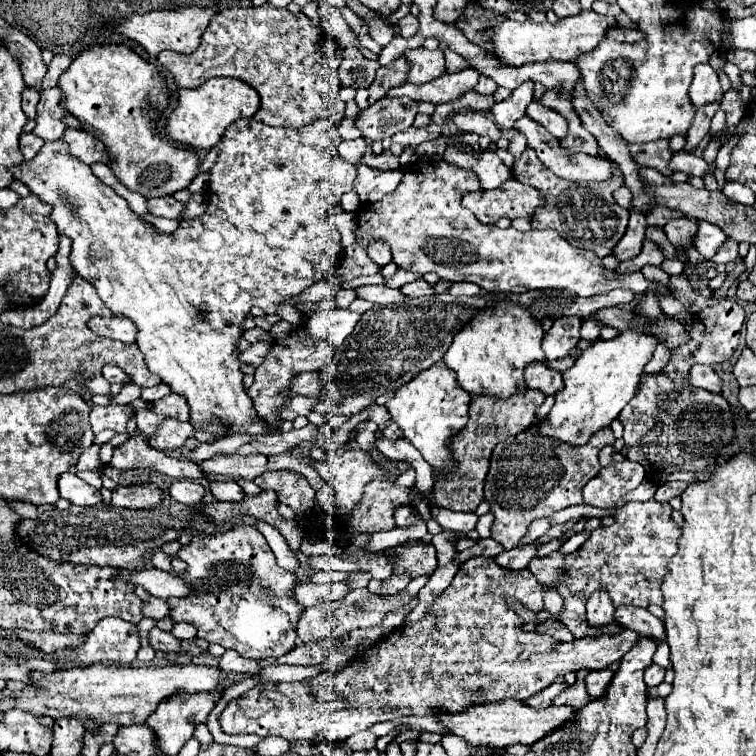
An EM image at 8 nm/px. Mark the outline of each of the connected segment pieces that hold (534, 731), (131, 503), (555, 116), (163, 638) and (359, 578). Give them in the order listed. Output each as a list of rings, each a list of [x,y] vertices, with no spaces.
[[[505,699],[499,703],[489,703],[489,705],[475,705],[465,709],[463,713],[457,715],[447,715],[447,713],[437,713],[435,717],[453,729],[455,735],[463,737],[469,745],[489,745],[489,747],[509,747],[511,743],[523,743],[523,745],[533,745],[537,739],[543,739],[549,735],[549,731],[555,731],[557,727],[563,727],[573,719],[577,709],[573,707],[547,707],[547,709],[533,709],[521,701],[515,699]]]
[[[153,483],[149,485],[129,485],[129,487],[117,487],[113,491],[111,505],[115,507],[127,507],[127,509],[151,509],[161,503],[161,489]]]
[[[534,99],[526,109],[526,115],[535,119],[539,125],[543,125],[555,139],[563,139],[567,135],[567,121],[553,109],[543,107],[537,99]]]
[[[153,627],[149,631],[149,645],[155,649],[155,651],[163,651],[163,653],[179,653],[181,647],[179,647],[179,639],[175,639],[171,633],[167,631],[161,631],[159,627]]]
[[[351,573],[351,575],[347,577],[347,583],[351,585],[351,589],[367,587],[369,581],[371,581],[371,573]]]

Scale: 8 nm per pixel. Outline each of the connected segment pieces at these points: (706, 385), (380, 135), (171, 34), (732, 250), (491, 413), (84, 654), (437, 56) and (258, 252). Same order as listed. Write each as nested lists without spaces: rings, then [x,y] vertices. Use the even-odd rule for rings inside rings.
[[[697,365],[689,369],[689,383],[693,387],[711,391],[711,393],[719,393],[721,391],[721,379],[717,377],[717,373],[711,367],[705,365]]]
[[[379,99],[369,109],[361,111],[355,119],[355,127],[367,141],[391,139],[395,133],[413,125],[417,115],[417,103],[411,99]]]
[[[179,7],[179,9],[171,9],[171,11],[151,11],[145,15],[133,15],[129,19],[125,19],[119,27],[117,33],[135,39],[139,45],[145,47],[145,51],[151,57],[157,57],[161,51],[169,49],[169,51],[177,51],[177,53],[193,53],[199,47],[201,35],[205,33],[205,27],[209,25],[211,17],[215,15],[215,9],[207,9],[207,7]]]
[[[725,239],[725,243],[721,245],[721,249],[711,257],[711,261],[715,265],[727,265],[731,261],[737,261],[739,259],[739,251],[737,251],[739,243],[733,241],[733,239]]]
[[[527,391],[511,395],[509,399],[489,399],[489,395],[477,395],[471,399],[469,423],[453,437],[449,443],[453,459],[457,459],[457,471],[453,475],[435,475],[435,483],[429,495],[421,493],[429,505],[451,509],[451,511],[475,511],[483,497],[483,483],[489,469],[491,451],[501,439],[527,431],[533,423],[535,409],[545,401],[545,395],[539,391]]]
[[[117,617],[103,619],[97,627],[87,633],[81,647],[57,651],[57,661],[77,661],[83,665],[91,663],[131,663],[139,651],[139,631],[133,623]]]
[[[419,47],[419,49],[407,51],[403,57],[413,63],[411,71],[409,71],[411,83],[417,83],[417,85],[427,83],[445,73],[445,55],[441,49],[427,51],[427,49]]]
[[[243,117],[243,119],[233,121],[225,129],[223,139],[217,143],[217,151],[219,151],[217,163],[209,171],[209,185],[207,185],[209,203],[207,203],[207,211],[201,217],[195,217],[191,221],[181,221],[179,229],[173,231],[173,233],[169,233],[169,235],[159,233],[147,221],[141,221],[139,215],[135,215],[129,209],[129,205],[127,205],[125,199],[121,199],[111,187],[103,185],[93,175],[93,171],[91,171],[89,165],[81,163],[79,159],[75,159],[69,153],[69,145],[63,139],[59,139],[59,141],[45,141],[45,145],[41,147],[41,151],[31,161],[23,161],[21,167],[13,167],[13,179],[25,183],[33,195],[37,195],[41,201],[45,201],[45,203],[49,203],[53,207],[51,221],[57,225],[59,235],[65,235],[65,237],[71,239],[69,261],[71,261],[73,269],[77,271],[79,277],[83,277],[85,281],[89,281],[97,289],[101,301],[111,309],[113,315],[129,317],[139,327],[137,345],[139,345],[141,353],[145,355],[145,363],[147,363],[149,371],[155,373],[155,375],[159,375],[161,381],[165,385],[169,385],[173,393],[183,395],[187,399],[187,405],[189,405],[189,411],[191,411],[191,423],[205,423],[211,417],[219,417],[219,419],[223,419],[223,423],[231,425],[229,431],[225,431],[225,435],[229,435],[229,433],[261,435],[261,433],[267,433],[267,427],[265,427],[263,419],[257,415],[257,411],[253,409],[253,401],[249,399],[249,395],[247,395],[247,391],[243,387],[243,373],[241,373],[239,349],[237,349],[237,341],[243,335],[241,325],[243,325],[245,317],[249,315],[251,307],[259,305],[265,313],[275,313],[285,301],[289,301],[291,297],[299,295],[303,289],[307,289],[309,285],[313,285],[315,281],[319,281],[323,275],[331,273],[333,265],[337,265],[339,251],[341,251],[341,235],[339,235],[339,231],[335,231],[335,241],[333,241],[329,229],[325,227],[327,225],[325,219],[331,213],[334,213],[334,208],[341,201],[341,195],[353,189],[353,181],[355,181],[355,175],[357,175],[357,165],[345,163],[341,159],[341,155],[339,155],[339,145],[343,141],[339,137],[339,133],[337,133],[337,127],[331,121],[325,121],[325,119],[323,121],[315,119],[315,123],[307,123],[305,127],[299,127],[299,129],[269,127],[269,125],[263,125],[263,123],[255,121],[253,117],[249,117],[249,119]]]

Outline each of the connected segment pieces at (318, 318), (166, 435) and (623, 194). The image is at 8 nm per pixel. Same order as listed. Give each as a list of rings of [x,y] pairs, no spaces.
[[[331,309],[331,311],[319,311],[313,313],[307,319],[307,331],[313,339],[325,339],[331,341],[335,347],[339,347],[345,337],[353,331],[353,327],[359,321],[359,313],[343,311],[343,309]]]
[[[169,419],[161,425],[159,433],[149,439],[149,445],[157,451],[169,453],[169,451],[181,447],[191,435],[193,435],[193,425],[191,423],[181,423],[181,421]]]
[[[623,185],[623,187],[619,187],[615,193],[613,193],[613,197],[615,197],[615,201],[617,201],[617,205],[621,205],[621,207],[629,207],[631,205],[631,201],[633,201],[633,195],[631,195],[631,191]]]

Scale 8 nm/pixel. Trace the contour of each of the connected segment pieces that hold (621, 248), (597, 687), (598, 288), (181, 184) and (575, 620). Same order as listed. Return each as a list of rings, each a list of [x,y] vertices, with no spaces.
[[[633,211],[631,217],[629,217],[627,233],[617,243],[617,247],[613,247],[613,255],[617,257],[617,261],[629,261],[629,259],[637,257],[637,253],[641,253],[641,245],[643,245],[643,239],[645,239],[645,229],[647,229],[645,215],[641,215],[639,211]]]
[[[605,669],[605,671],[591,671],[591,673],[585,677],[589,695],[591,695],[593,699],[605,695],[605,687],[609,687],[609,679],[613,679],[613,671],[611,671],[611,669]]]
[[[417,159],[403,171],[399,187],[377,203],[361,205],[357,211],[355,241],[367,249],[373,241],[385,241],[391,249],[393,263],[399,269],[415,273],[437,273],[441,279],[457,283],[477,283],[485,291],[525,293],[531,289],[567,289],[579,297],[591,297],[617,287],[645,295],[649,281],[641,271],[619,275],[605,271],[593,251],[575,249],[553,229],[517,231],[483,225],[477,217],[461,207],[465,193],[483,191],[479,177],[471,169],[449,165],[443,159]]]
[[[97,45],[89,51],[83,51],[69,69],[61,75],[59,87],[65,93],[65,99],[61,101],[61,107],[69,111],[73,117],[81,121],[85,131],[95,135],[99,141],[105,143],[109,149],[113,163],[111,169],[117,175],[117,179],[131,191],[141,193],[143,197],[165,197],[173,195],[175,191],[187,189],[187,185],[195,179],[199,173],[199,157],[195,151],[177,149],[165,141],[159,139],[159,135],[153,131],[149,119],[159,117],[159,113],[165,111],[169,105],[169,87],[159,73],[159,69],[151,63],[147,63],[143,57],[139,57],[131,47],[127,45]]]
[[[582,594],[569,597],[569,599],[565,599],[563,611],[557,617],[565,627],[569,627],[569,631],[575,635],[575,639],[591,637],[597,633],[599,635],[617,635],[617,631],[621,631],[617,621],[609,623],[609,627],[589,627],[587,619],[585,619],[585,603],[587,603],[587,599]]]

